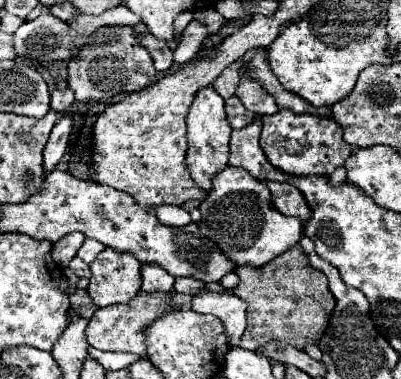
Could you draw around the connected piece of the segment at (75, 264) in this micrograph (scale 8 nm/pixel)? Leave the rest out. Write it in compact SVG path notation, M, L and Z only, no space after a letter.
M74 257L74 259L70 261L68 269L70 269L74 275L78 275L78 277L90 277L90 267L88 267L80 257Z

